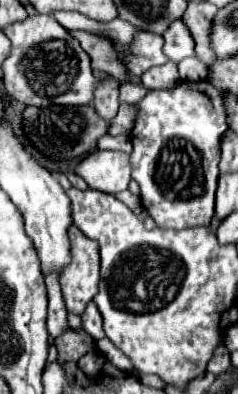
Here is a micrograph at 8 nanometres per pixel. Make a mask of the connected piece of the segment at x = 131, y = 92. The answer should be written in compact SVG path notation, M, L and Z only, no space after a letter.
M120 85L120 101L138 103L146 93L148 89L142 85Z

